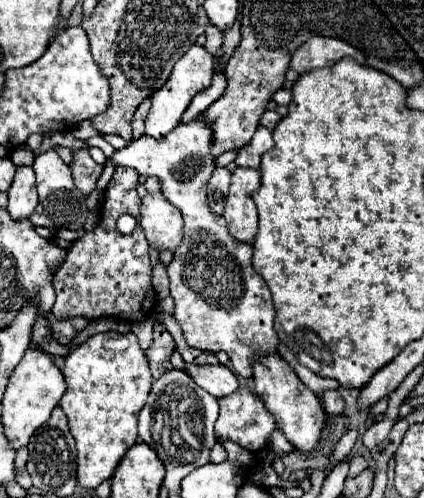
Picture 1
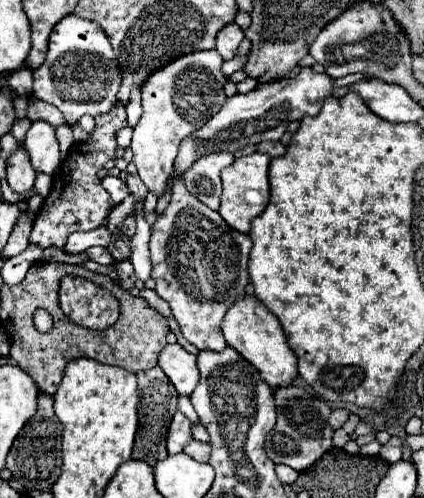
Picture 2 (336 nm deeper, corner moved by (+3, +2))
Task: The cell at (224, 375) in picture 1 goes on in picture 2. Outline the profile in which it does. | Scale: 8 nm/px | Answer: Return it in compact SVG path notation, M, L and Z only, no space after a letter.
M178 343L166 345L160 353L158 365L164 369L172 385L180 395L190 395L196 385L198 385L198 365L196 365L196 355L188 353L184 347Z

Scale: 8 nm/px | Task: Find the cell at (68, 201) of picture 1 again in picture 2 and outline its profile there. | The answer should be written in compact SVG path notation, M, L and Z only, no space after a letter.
M34 121L26 133L24 147L36 173L56 173L60 165L60 151L56 129L52 125L48 125L46 121Z

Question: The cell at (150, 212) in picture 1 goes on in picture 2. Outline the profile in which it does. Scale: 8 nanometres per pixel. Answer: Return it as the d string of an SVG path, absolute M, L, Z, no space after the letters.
M198 51L184 57L178 57L170 65L152 73L142 87L142 117L134 127L132 135L132 151L134 165L138 167L138 175L156 197L160 197L168 187L168 177L174 169L174 159L178 153L178 145L192 131L200 129L214 113L224 105L224 81L226 77L220 73L222 57L216 51Z

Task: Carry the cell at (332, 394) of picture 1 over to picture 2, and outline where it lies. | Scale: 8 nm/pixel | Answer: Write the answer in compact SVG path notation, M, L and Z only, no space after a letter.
M334 409L332 415L330 415L330 419L328 419L330 427L332 429L340 429L348 421L348 415L350 415L350 411L346 411L346 409Z

